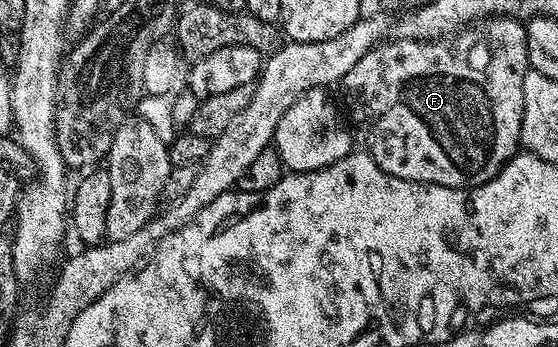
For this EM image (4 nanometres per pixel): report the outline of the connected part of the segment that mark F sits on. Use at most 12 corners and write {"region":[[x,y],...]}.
{"region":[[526,24],[494,84],[442,42],[387,39],[340,81],[396,178],[491,180],[520,148]]}

